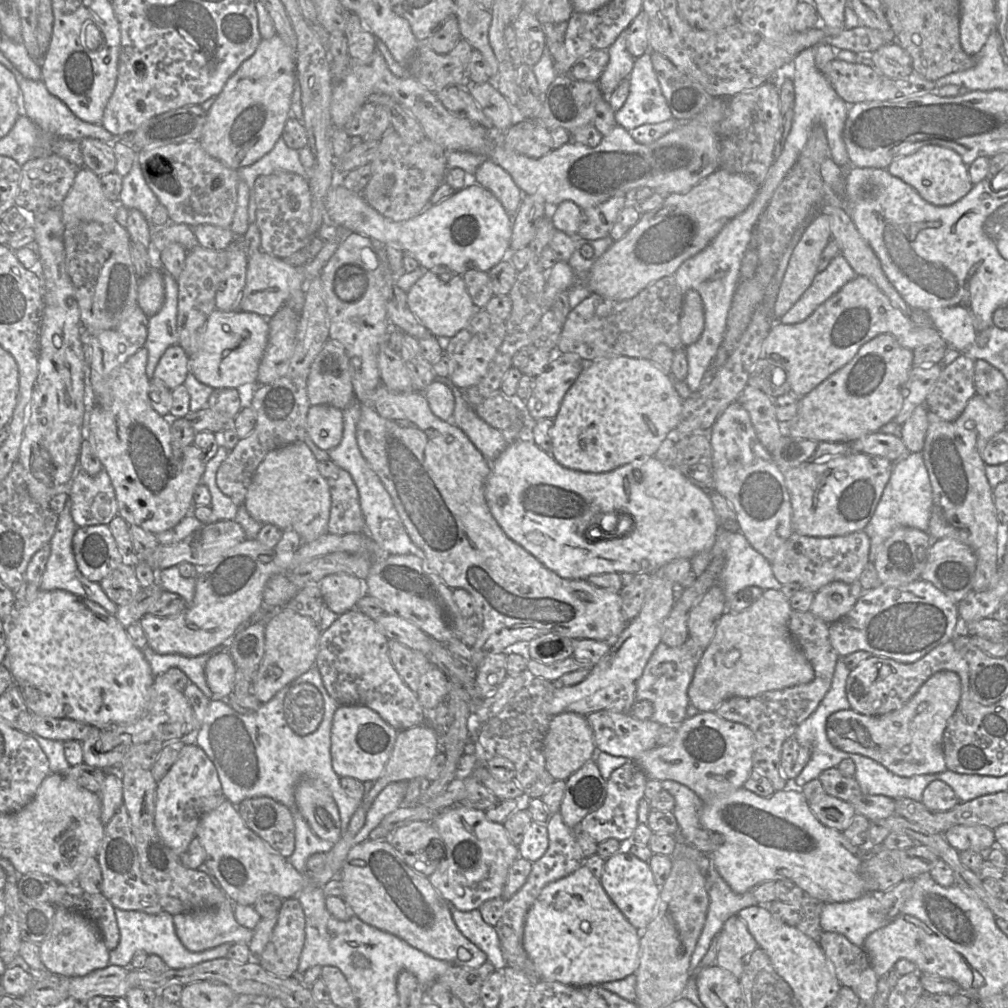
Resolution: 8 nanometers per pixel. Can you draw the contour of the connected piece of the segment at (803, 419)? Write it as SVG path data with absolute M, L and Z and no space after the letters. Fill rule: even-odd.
M892 335L875 337L848 364L799 398L797 416L784 426L785 434L794 439L850 444L879 431L901 410L903 386L913 367L913 351L902 347Z

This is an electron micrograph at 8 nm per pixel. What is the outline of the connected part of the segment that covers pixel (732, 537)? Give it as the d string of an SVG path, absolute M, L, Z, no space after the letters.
M719 529L713 548L709 552L698 553L690 559L692 571L695 572L697 576L700 576L714 556L722 556L724 558L724 565L718 583L724 591L726 609L735 595L747 587L757 586L763 590L779 590L783 586L775 578L770 562L755 550L740 532L730 532Z

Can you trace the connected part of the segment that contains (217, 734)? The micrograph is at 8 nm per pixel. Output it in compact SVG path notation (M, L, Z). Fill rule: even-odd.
M227 644L220 645L196 657L158 654L149 645L146 645L141 651L148 661L154 677L166 673L172 667L179 668L189 681L195 684L210 700L207 714L198 731L196 745L213 762L225 800L237 806L245 799L265 796L285 805L292 814L295 826L294 852L287 859L299 873L305 875L308 872L306 869L307 859L315 853L327 853L334 843L317 837L301 815L294 795L299 781L303 778L316 779L328 787L338 807L341 836L346 833L349 821L361 803L361 800L346 795L341 787L340 777L332 767L331 728L334 713L340 705L327 692L317 666L311 667L279 690L269 702L261 704L255 713L243 715L236 712L226 700L220 699L218 695L213 695L205 678L207 661L221 651L227 651ZM302 683L314 685L320 691L324 701L324 715L318 729L306 736L299 736L291 730L286 722L283 708L284 698L288 691Z

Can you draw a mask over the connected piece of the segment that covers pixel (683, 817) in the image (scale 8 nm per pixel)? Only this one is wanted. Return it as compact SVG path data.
M672 780L660 781L663 790L668 791L675 799L673 814L677 820L679 829L686 839L686 843L692 843L695 832L702 828L700 813L704 802L687 786Z

